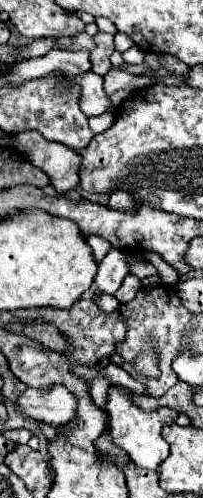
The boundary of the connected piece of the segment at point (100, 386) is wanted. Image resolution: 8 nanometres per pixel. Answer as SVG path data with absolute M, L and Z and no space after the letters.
M95 378L95 382L91 384L91 398L93 404L97 404L97 408L105 410L107 408L107 390L111 384L107 384L105 378Z

